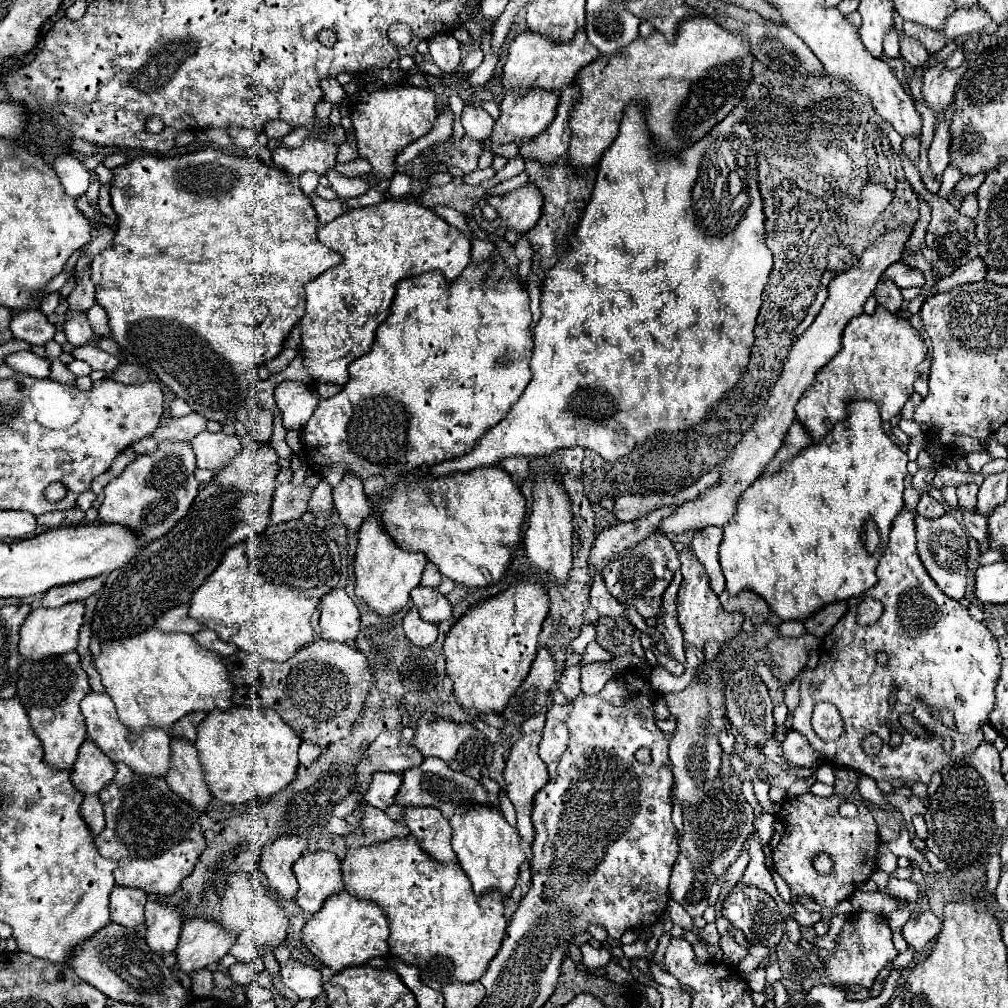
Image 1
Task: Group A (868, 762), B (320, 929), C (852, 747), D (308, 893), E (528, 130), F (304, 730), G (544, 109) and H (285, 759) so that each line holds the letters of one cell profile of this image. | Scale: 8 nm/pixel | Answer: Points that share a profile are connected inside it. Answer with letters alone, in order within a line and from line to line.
A C
B
D
E G
F
H

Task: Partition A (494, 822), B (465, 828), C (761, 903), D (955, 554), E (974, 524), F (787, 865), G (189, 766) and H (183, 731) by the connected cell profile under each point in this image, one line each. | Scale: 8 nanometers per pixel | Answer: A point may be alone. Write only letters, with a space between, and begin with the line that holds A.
A B
C
D
E
F
G
H

